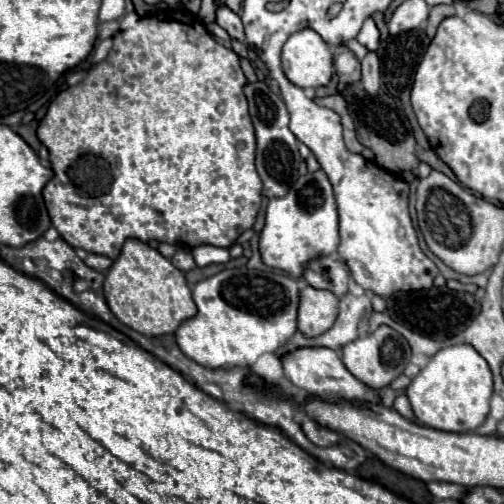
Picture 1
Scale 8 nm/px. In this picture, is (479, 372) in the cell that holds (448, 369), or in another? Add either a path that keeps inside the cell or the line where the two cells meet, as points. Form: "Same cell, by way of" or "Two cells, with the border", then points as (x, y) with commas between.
Same cell, by way of (478, 373)

